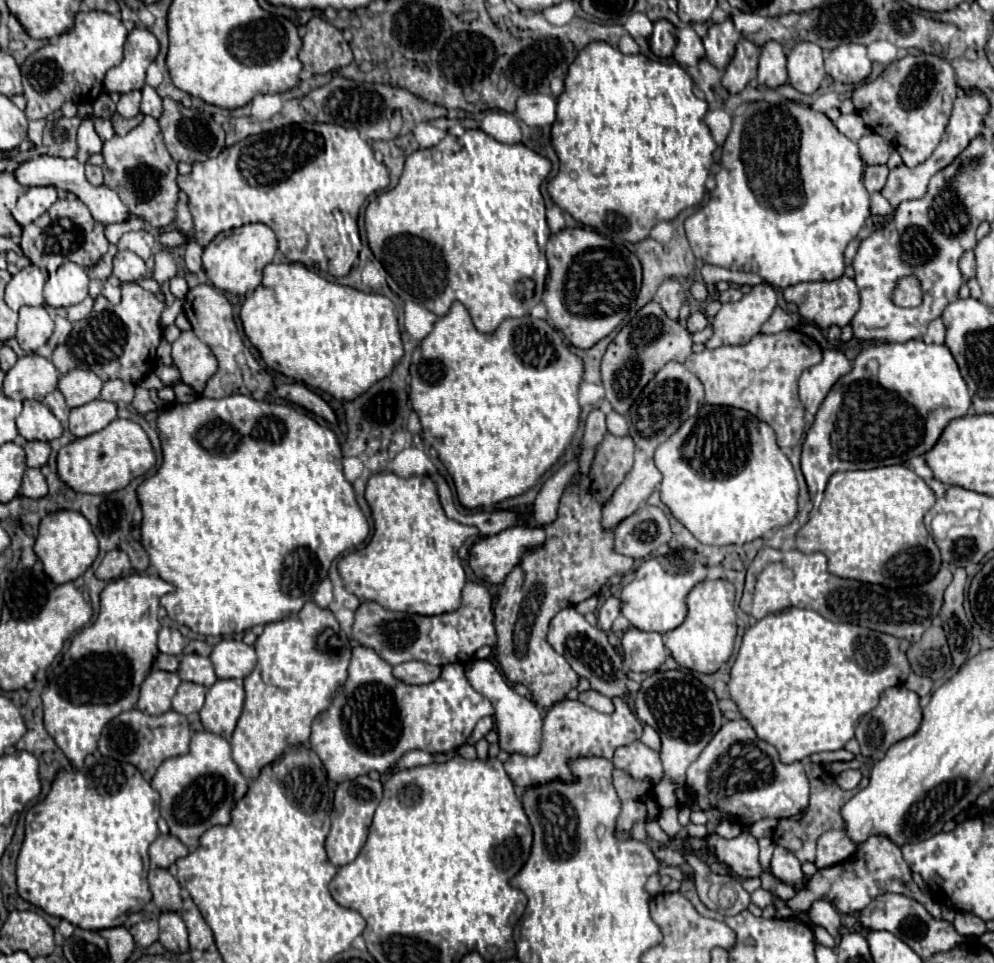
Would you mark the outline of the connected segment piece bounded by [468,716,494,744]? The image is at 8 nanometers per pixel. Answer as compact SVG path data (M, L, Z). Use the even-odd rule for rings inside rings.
M486 716L478 721L476 728L474 728L474 734L468 738L468 744L474 744L478 738L486 736L488 730L492 730L494 726L494 721L491 716Z

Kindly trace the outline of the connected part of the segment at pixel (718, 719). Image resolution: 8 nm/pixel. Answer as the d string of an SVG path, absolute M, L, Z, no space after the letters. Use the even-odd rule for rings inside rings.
M658 670L650 674L646 680L642 680L640 690L634 696L636 716L658 730L662 738L662 764L664 764L664 776L654 786L656 800L660 808L678 806L676 790L684 788L686 784L686 770L688 766L700 756L700 752L706 748L708 740L720 730L722 726L722 712L718 708L716 694L706 688L694 674L684 670Z

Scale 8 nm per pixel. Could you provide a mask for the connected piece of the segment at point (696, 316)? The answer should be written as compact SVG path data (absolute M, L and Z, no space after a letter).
M700 310L692 312L692 314L690 314L690 318L688 318L688 330L690 330L690 334L704 330L704 328L706 328L706 324L708 324L708 318L706 318L706 314L704 314L704 312L700 312Z

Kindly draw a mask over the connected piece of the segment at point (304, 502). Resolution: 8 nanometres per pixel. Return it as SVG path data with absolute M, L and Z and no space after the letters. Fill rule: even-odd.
M232 394L220 400L202 396L188 404L172 404L164 408L156 420L156 426L162 442L162 466L136 490L142 508L140 542L148 552L156 574L176 586L172 594L160 598L160 604L166 608L174 622L188 626L192 632L202 636L232 636L246 632L256 624L270 624L294 616L308 600L312 600L312 588L316 590L318 582L328 576L332 560L344 550L356 548L366 540L370 528L360 506L356 504L352 484L344 478L342 452L336 434L330 428L320 426L312 416L298 412L290 404L270 404L266 400L254 400L252 396L244 394Z

